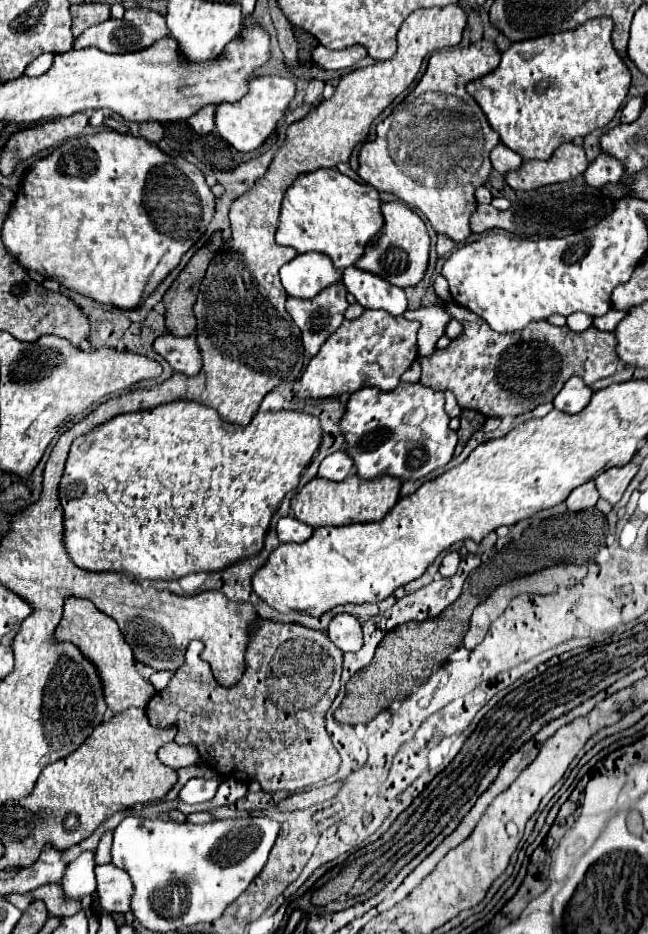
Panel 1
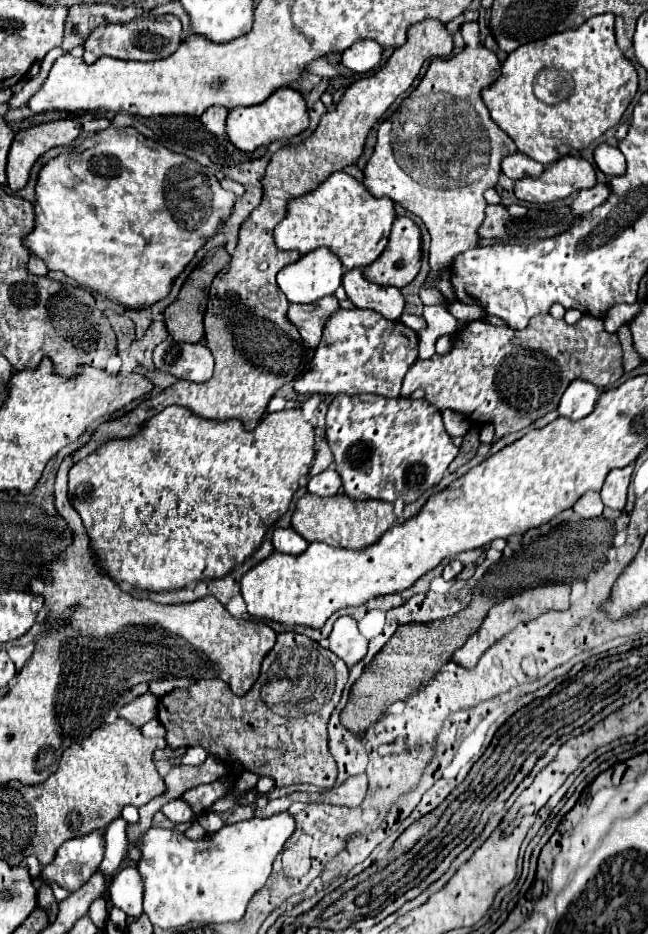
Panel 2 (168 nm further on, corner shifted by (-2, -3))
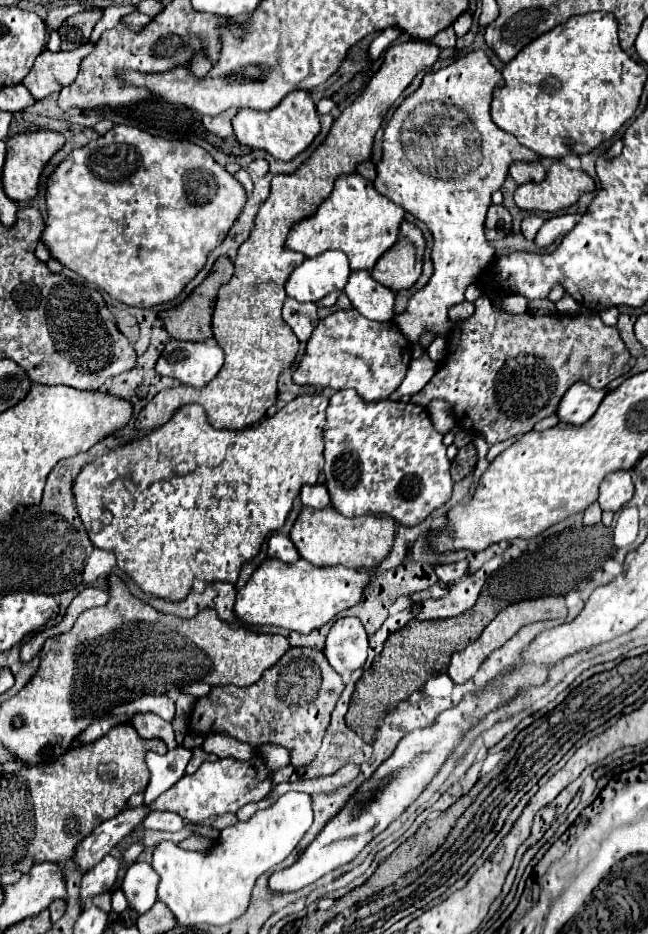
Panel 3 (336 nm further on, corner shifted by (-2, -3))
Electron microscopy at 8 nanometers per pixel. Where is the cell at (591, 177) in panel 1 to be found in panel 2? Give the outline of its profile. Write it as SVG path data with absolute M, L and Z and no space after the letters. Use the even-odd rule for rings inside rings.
M604 182L604 184L596 184L592 188L584 188L578 192L576 200L572 202L572 210L574 214L578 216L584 216L588 214L592 208L600 206L602 202L606 202L606 198L610 196L610 184Z

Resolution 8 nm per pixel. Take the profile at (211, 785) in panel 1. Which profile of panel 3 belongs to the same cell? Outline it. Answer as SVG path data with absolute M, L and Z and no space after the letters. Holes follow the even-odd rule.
M156 812L156 814L148 814L148 818L142 822L142 826L144 826L144 828L148 828L148 830L178 832L184 824L182 824L182 818L176 818L176 814Z

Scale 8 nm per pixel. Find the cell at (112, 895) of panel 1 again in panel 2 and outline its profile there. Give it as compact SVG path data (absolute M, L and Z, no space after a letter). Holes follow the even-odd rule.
M128 866L116 872L108 884L108 894L110 902L128 916L138 918L142 914L142 882L136 868Z

